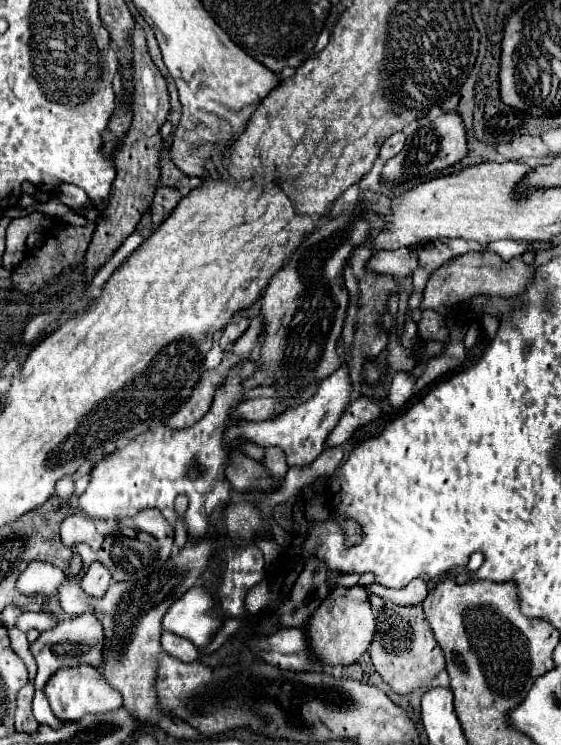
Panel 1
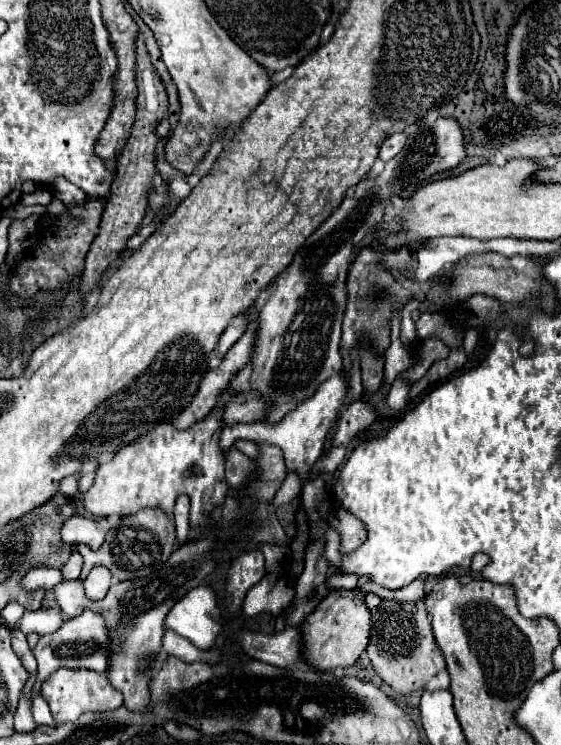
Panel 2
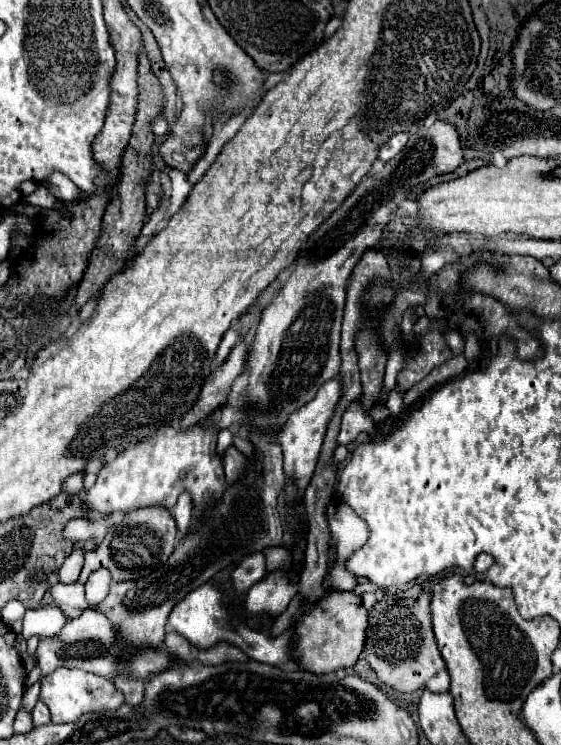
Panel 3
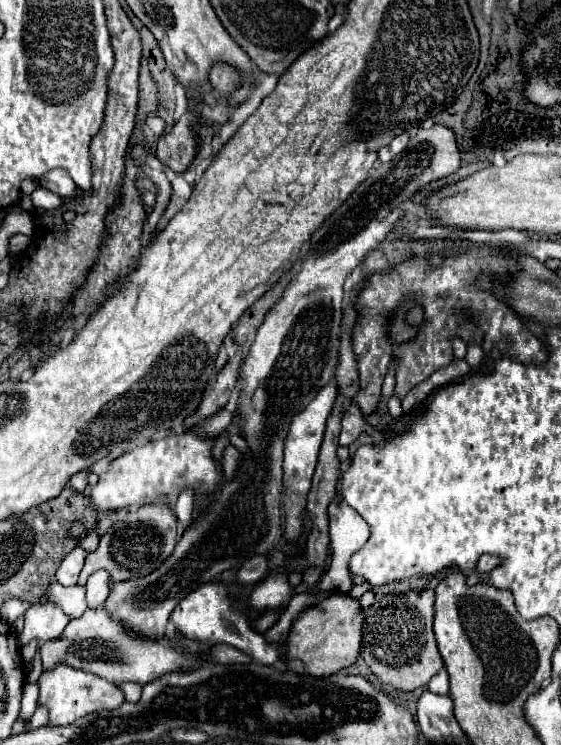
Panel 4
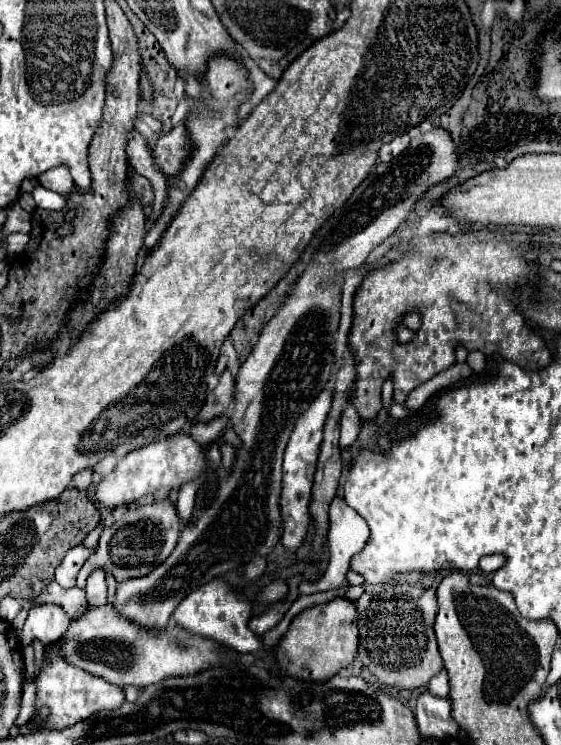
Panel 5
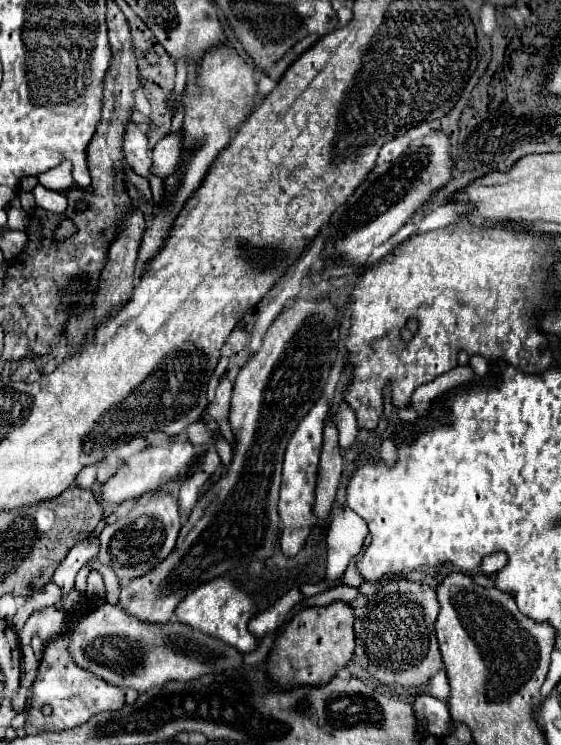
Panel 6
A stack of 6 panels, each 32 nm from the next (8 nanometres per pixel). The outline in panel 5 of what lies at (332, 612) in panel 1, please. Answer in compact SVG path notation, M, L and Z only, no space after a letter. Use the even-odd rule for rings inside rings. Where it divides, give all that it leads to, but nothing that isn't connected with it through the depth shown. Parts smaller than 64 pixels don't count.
M332 598L330 602L300 612L276 648L276 660L284 674L304 680L328 680L354 662L358 654L358 610L356 602Z

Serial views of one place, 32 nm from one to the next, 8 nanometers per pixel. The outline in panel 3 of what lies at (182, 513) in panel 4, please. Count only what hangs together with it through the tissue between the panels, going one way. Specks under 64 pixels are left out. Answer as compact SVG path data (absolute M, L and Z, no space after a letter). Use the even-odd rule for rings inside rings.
M183 492L172 509L178 531L182 538L186 536L192 525L193 500L188 492Z

